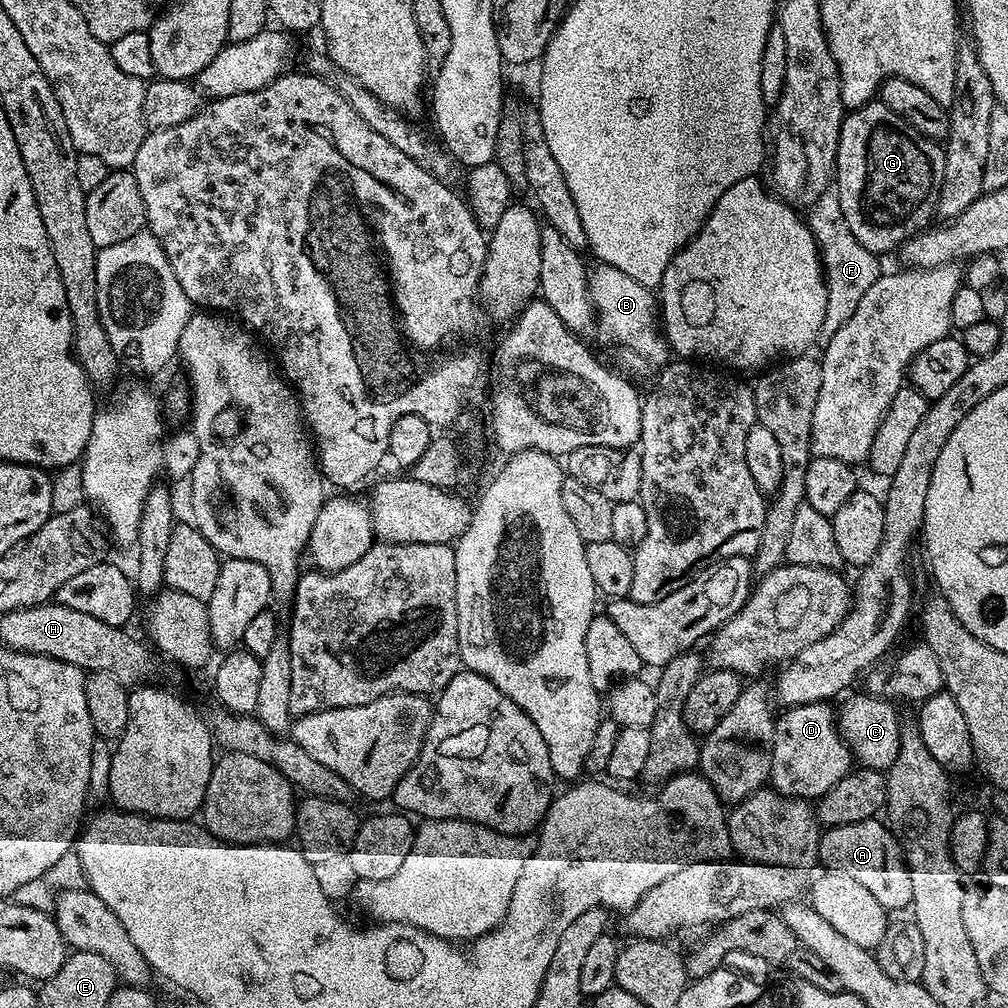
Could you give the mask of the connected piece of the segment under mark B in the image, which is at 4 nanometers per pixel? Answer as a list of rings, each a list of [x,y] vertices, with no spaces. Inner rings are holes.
[[[600,264],[591,269],[588,293],[592,299],[595,327],[600,327],[601,334],[610,343],[655,366],[663,365],[669,359],[668,341],[658,327],[658,300],[653,289],[642,286],[642,282],[634,282],[634,278],[622,274],[622,270],[614,270],[614,266]]]

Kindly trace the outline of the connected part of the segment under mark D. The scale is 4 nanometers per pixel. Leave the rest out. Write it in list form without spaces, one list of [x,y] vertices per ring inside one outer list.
[[[828,702],[819,704],[800,704],[797,708],[788,708],[776,716],[776,729],[772,739],[772,761],[768,775],[771,787],[784,796],[794,796],[805,802],[819,801],[843,776],[854,768],[851,748],[844,742],[838,727],[838,716]]]

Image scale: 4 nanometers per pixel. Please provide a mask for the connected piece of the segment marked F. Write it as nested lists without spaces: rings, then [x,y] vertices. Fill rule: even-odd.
[[[834,186],[827,187],[809,207],[806,223],[820,250],[821,269],[827,282],[826,313],[815,343],[817,347],[823,348],[845,324],[846,319],[854,314],[859,302],[862,302],[863,295],[881,276],[882,268],[878,264],[879,257],[866,250],[851,233],[845,215],[842,214],[842,204]]]

